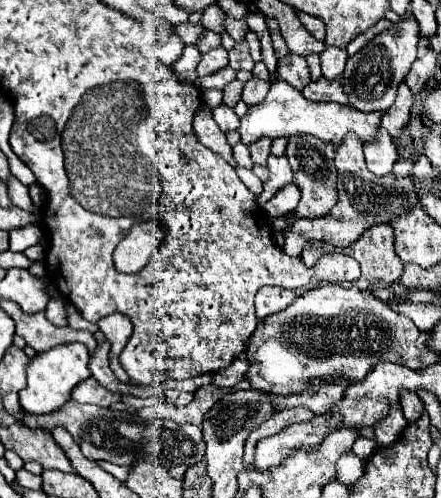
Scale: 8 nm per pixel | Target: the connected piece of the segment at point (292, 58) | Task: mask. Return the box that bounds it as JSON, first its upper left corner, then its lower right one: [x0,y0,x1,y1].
[277,55,311,91]

